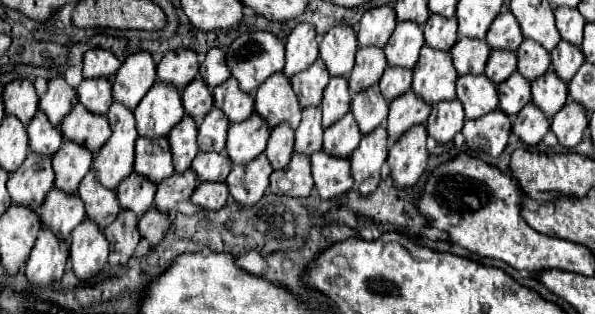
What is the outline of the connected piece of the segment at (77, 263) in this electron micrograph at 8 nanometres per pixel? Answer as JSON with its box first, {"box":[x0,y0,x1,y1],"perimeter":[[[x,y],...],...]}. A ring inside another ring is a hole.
{"box":[70,219,108,279],"perimeter":[[[84,219],[70,237],[70,261],[78,279],[90,279],[108,263],[108,241],[92,219]]]}

